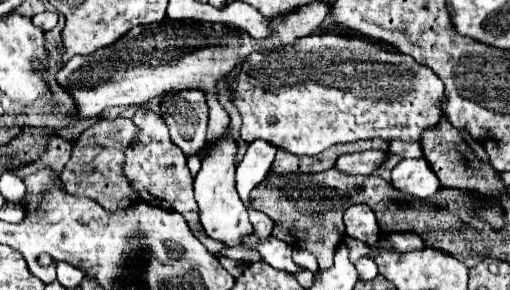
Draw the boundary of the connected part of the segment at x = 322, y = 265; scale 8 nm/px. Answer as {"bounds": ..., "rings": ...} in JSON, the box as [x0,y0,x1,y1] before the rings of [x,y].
{"bounds":[250,169,424,269],"rings":[[[328,169],[324,173],[314,173],[314,175],[266,177],[260,185],[256,185],[252,189],[250,197],[252,197],[254,209],[268,213],[272,217],[272,221],[276,223],[274,237],[286,241],[290,247],[302,247],[302,249],[308,249],[310,253],[314,253],[316,259],[318,259],[318,269],[330,269],[334,265],[336,245],[344,237],[344,221],[342,221],[342,215],[344,215],[344,211],[350,205],[356,205],[356,203],[370,205],[370,209],[374,211],[374,215],[378,219],[378,225],[380,225],[380,231],[382,233],[404,233],[404,231],[424,233],[424,231],[418,231],[418,227],[416,227],[416,213],[418,213],[416,209],[418,209],[418,205],[414,203],[414,207],[408,207],[406,195],[404,193],[398,193],[398,189],[394,189],[390,183],[386,183],[382,177],[376,177],[376,175],[368,175],[368,177],[362,177],[362,175],[348,177],[348,175],[340,175],[336,169]]]}

